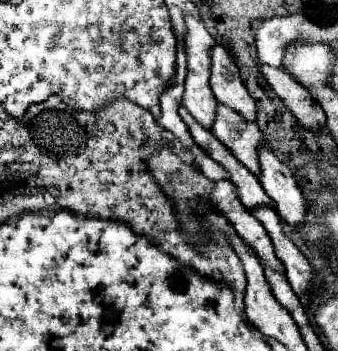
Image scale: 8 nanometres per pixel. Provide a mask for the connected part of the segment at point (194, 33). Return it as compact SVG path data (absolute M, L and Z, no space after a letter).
M185 17L185 21L189 73L185 79L183 105L205 129L209 129L209 125L213 125L213 109L217 107L217 99L209 89L209 45L217 45L217 41L209 35L201 19Z

